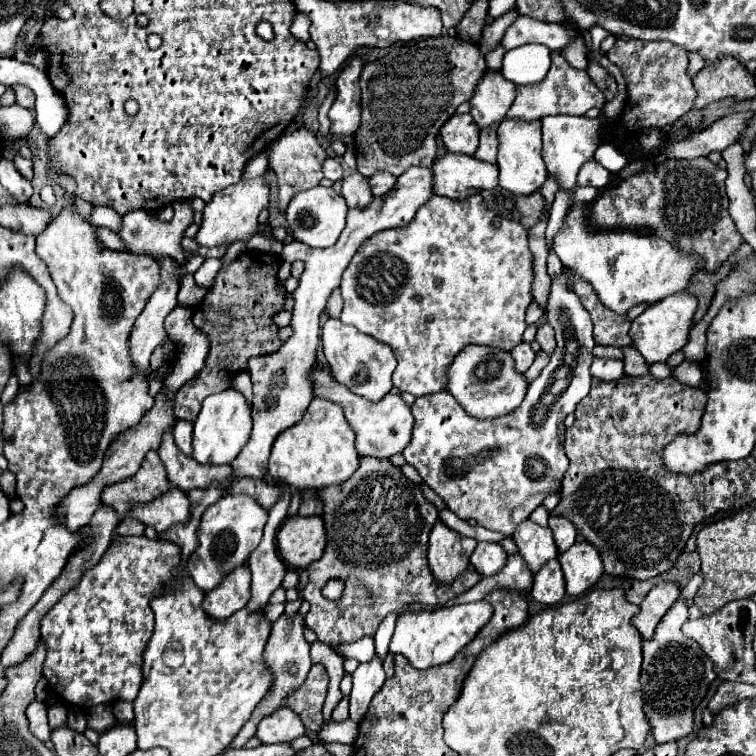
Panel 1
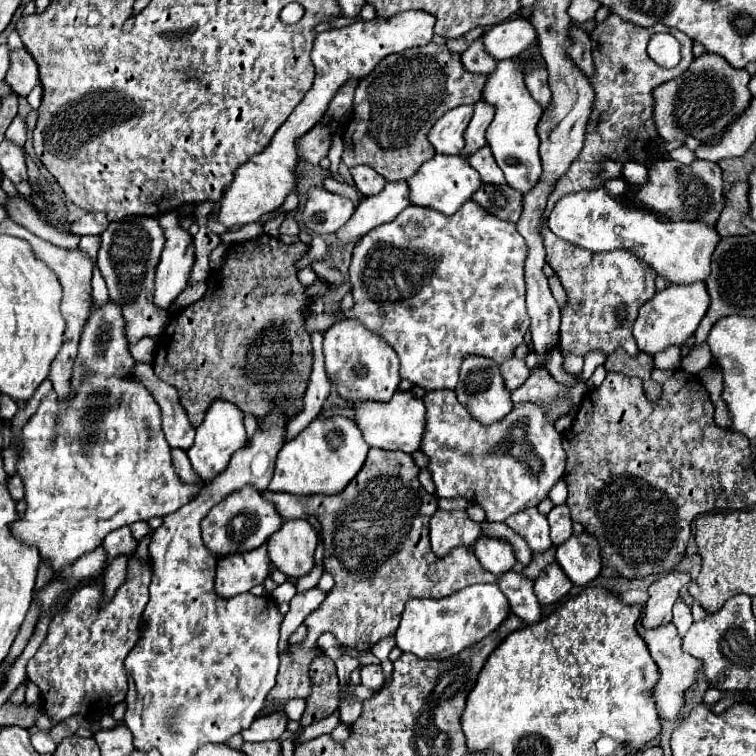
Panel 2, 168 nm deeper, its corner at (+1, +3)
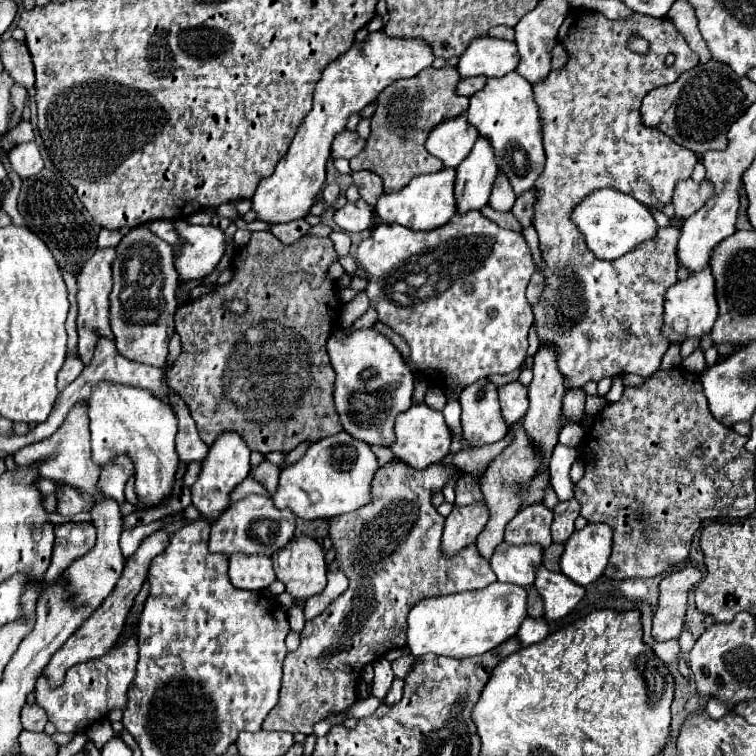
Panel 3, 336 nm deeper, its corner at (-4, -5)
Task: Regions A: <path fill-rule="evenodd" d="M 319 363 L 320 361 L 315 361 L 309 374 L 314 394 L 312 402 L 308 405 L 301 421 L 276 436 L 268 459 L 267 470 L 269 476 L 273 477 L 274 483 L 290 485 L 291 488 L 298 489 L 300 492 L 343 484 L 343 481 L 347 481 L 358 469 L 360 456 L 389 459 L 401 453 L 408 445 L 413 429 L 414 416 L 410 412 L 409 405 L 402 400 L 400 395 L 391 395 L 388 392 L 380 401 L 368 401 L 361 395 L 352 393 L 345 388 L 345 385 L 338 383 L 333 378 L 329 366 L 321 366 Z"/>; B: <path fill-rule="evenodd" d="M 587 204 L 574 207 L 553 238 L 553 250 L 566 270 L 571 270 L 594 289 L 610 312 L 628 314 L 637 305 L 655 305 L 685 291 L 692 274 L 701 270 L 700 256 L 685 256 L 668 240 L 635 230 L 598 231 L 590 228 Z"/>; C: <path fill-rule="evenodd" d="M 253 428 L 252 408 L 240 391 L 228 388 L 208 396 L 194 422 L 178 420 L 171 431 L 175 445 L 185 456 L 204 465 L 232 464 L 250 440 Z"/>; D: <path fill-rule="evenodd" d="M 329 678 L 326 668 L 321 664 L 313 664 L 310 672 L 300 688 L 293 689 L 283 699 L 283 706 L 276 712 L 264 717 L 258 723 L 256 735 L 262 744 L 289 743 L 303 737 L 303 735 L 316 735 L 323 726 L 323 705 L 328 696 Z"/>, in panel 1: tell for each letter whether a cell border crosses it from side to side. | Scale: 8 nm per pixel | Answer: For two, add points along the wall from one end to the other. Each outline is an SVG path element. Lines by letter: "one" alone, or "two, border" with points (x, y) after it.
A: two, border (314, 398), (329, 399), (339, 406), (345, 421), (353, 431), (354, 447), (359, 456)
B: one
C: two, border (193, 422), (191, 442), (193, 457)
D: two, border (283, 706), (288, 706), (300, 717), (308, 733)

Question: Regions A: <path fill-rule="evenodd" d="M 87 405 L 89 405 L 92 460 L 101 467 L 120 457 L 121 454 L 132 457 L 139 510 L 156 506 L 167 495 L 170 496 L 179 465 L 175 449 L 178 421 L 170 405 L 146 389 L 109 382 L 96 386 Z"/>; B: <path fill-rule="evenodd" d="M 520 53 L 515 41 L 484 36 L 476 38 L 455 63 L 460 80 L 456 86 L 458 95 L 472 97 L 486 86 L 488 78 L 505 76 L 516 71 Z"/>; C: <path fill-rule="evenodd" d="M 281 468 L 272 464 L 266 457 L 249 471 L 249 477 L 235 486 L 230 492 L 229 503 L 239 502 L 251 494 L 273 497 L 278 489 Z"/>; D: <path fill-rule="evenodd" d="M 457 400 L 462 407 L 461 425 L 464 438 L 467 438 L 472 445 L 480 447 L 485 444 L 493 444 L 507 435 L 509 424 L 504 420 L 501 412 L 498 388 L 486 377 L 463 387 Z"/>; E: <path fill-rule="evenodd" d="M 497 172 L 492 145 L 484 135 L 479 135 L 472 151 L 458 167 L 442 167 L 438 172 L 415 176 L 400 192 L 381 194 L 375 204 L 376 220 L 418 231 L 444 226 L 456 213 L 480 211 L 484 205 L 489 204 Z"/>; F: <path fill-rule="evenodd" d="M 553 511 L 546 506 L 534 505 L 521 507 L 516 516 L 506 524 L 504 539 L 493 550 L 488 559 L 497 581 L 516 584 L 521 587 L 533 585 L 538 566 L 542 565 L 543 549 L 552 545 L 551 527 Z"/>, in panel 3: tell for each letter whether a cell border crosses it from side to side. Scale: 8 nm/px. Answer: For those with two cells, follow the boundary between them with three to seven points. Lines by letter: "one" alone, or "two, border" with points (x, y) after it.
A: one
B: two, border (487, 78), (484, 75), (478, 75), (461, 79)
C: two, border (248, 477), (259, 481), (269, 495)
D: one
E: two, border (455, 168), (454, 193), (458, 212)
F: two, border (502, 541), (513, 544), (533, 543), (542, 549)

